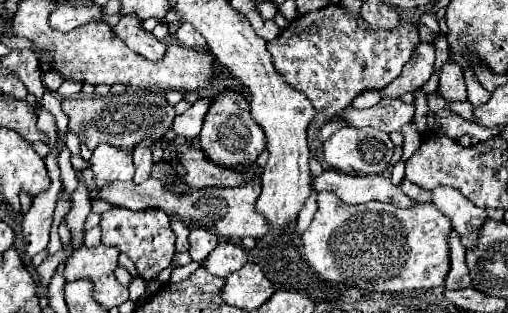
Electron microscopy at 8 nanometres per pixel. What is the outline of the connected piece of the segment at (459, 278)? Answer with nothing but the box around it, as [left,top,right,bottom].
[445,230,469,288]

